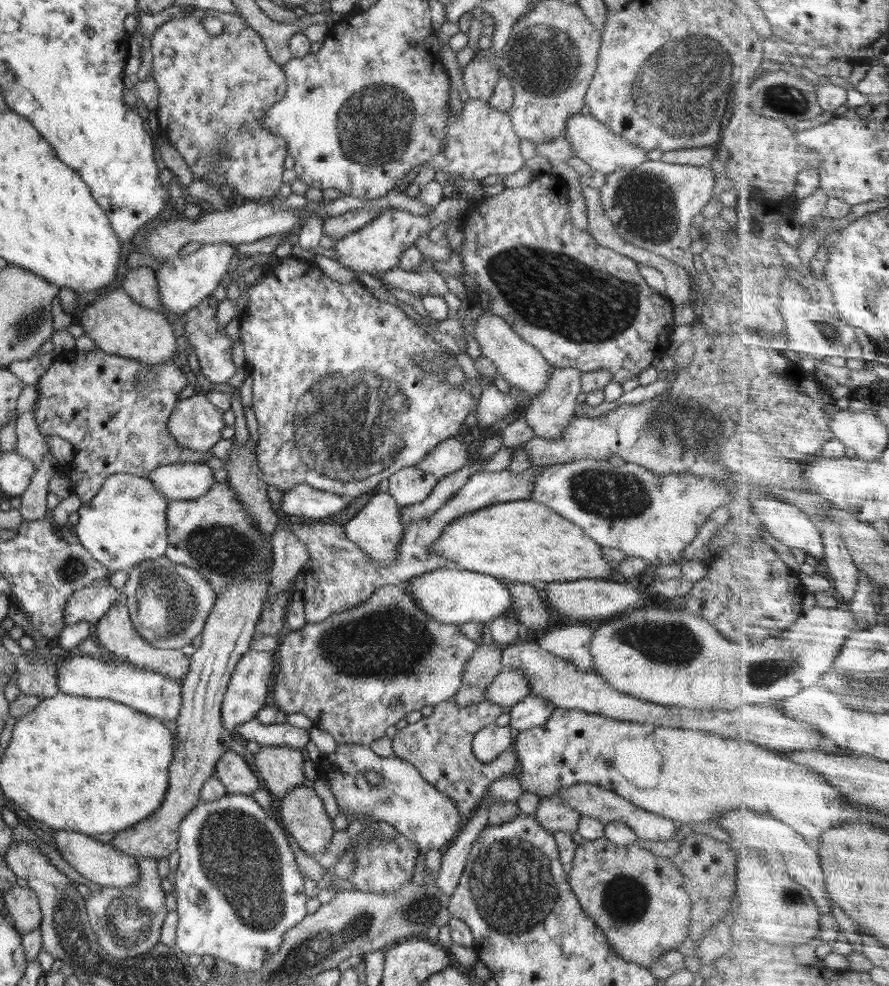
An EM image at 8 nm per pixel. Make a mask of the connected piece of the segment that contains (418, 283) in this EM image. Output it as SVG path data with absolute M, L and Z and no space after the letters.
M398 266L383 273L377 273L376 277L385 284L390 284L394 288L401 288L407 293L420 297L427 295L444 297L449 292L444 277L433 269L405 271Z

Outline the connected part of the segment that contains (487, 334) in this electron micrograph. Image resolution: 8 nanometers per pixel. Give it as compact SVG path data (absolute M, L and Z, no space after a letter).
M482 314L476 320L473 337L480 346L481 357L490 359L498 374L507 380L512 387L520 388L523 394L530 398L530 402L546 388L547 380L554 368L540 355L537 348L523 342L500 316Z

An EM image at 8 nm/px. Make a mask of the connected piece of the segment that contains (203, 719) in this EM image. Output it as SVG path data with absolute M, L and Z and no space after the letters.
M252 574L240 584L230 584L217 592L217 597L208 615L203 631L201 632L201 645L191 656L191 663L188 674L180 680L182 706L176 720L176 740L174 754L169 766L170 780L168 780L168 792L164 796L162 806L152 812L152 816L140 820L140 823L128 827L126 830L116 834L116 837L109 843L112 848L124 852L134 859L152 858L160 860L167 858L177 851L179 838L179 826L182 820L201 802L200 792L206 780L215 772L215 764L220 760L223 752L230 748L232 732L228 732L221 721L222 701L237 662L241 656L249 651L250 643L255 635L255 626L263 611L263 604L268 598L268 584L264 574Z

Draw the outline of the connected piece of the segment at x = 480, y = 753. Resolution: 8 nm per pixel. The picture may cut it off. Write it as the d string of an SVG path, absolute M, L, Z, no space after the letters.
M495 722L481 725L471 744L474 756L480 762L494 760L500 753L512 748L514 735L509 725L498 726Z

